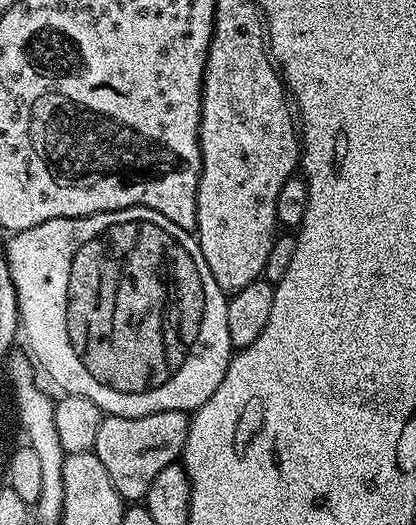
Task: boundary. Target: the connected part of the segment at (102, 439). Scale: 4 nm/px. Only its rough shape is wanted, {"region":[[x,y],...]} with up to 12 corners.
{"region":[[186,411],[107,415],[93,450],[120,497],[143,501],[182,456]]}

